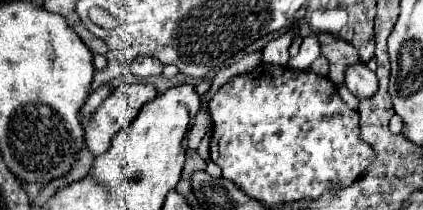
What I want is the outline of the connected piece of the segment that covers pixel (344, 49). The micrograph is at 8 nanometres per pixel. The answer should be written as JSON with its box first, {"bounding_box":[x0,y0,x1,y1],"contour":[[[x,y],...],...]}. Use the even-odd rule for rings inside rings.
{"bounding_box":[321,38,359,86],"contour":[[[327,38],[325,44],[321,52],[329,60],[329,80],[339,86],[345,82],[345,68],[349,68],[349,64],[359,64],[359,56],[351,44],[339,38]]]}

